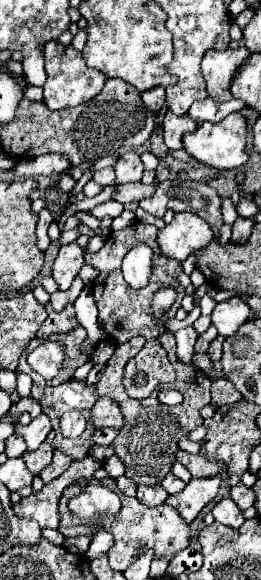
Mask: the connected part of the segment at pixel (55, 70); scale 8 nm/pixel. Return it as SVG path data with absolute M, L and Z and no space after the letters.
M56 40L46 42L44 60L46 60L46 74L48 74L48 80L44 84L44 104L50 110L74 108L78 104L92 100L100 94L100 90L106 82L106 76L100 70L92 70L84 64L84 58L80 52L76 52L72 46L64 46Z

